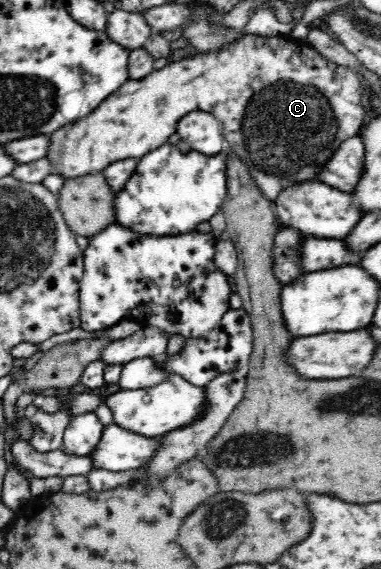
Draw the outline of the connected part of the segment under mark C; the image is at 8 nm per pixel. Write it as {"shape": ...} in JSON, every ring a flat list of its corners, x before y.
{"shape":[[246,34,239,36,228,44,223,44,220,48,213,51,199,52,188,58,183,58,179,61,167,62,167,64,160,68,154,69,146,77,141,79,129,78,121,85,117,92,111,93,103,103,101,103,95,111,88,117,75,121,71,124,65,125,63,129,53,133,53,143,51,143,51,151,49,151,49,159,53,161,53,165,59,169,59,175,63,177,81,177,87,175,91,171,103,171,115,161,121,159,127,160,127,157,139,158,147,155,147,153,161,148,163,145,168,144,171,135,177,131,177,123,181,121,181,117,186,117,193,111,203,111,213,114,222,123,224,129,224,137,228,152,236,155,238,159,248,166,248,172,264,198,269,203,277,203,279,195,293,187,297,183,305,183,307,181,318,181,317,175,321,173,321,169,325,167,325,163,329,163,329,159,333,157,333,153,337,152,341,145,351,137,360,136,365,124,365,107,363,107,363,85,361,79,353,73,351,69,343,65,330,61,323,57,313,46,309,46,306,40,293,40,290,36,277,35,277,36,258,36,253,34]]}

